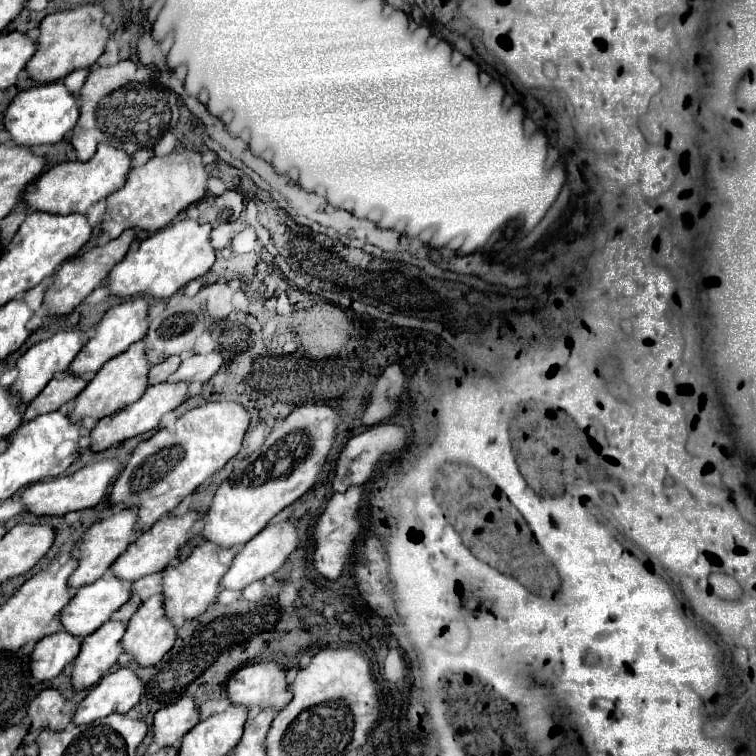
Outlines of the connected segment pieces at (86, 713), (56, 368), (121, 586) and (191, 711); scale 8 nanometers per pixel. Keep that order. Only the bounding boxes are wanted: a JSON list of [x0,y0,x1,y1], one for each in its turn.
[[73,668,143,724],[9,330,83,408],[59,574,131,636],[153,698,199,748]]

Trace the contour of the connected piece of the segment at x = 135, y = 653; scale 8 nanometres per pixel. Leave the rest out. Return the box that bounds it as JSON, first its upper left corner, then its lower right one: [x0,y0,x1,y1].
[121,594,175,666]

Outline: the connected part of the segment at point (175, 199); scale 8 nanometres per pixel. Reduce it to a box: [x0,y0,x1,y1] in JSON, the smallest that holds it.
[101,150,209,238]

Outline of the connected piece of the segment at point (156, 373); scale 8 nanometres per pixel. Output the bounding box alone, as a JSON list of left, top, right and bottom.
[149,356,181,386]

